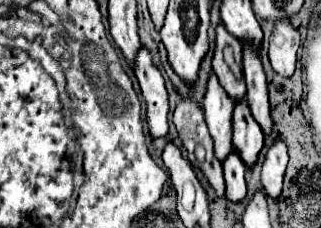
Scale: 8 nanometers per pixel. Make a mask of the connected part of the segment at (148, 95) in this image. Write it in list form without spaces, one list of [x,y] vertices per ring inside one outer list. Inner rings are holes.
[[[140,46],[134,66],[132,66],[140,88],[142,96],[146,100],[146,114],[148,114],[148,124],[150,124],[150,134],[152,138],[160,138],[168,134],[168,94],[164,86],[164,78],[160,70],[152,62],[152,54],[146,46]]]

